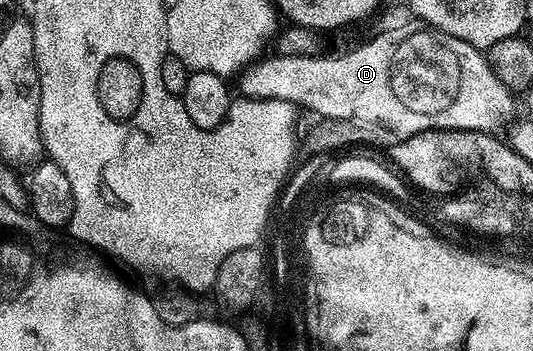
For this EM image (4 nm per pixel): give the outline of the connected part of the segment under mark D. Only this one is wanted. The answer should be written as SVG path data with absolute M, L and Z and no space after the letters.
M384 28L369 42L364 42L361 46L346 51L345 54L328 54L325 58L320 58L321 56L311 54L282 56L273 53L272 58L261 57L255 62L249 62L240 70L238 80L240 80L241 91L239 93L245 98L254 100L286 100L297 108L305 106L306 109L313 110L316 113L314 115L320 118L351 120L356 124L377 122L392 134L398 130L415 130L416 133L427 130L456 130L456 98L454 98L454 108L450 102L450 106L444 106L440 110L440 118L438 118L438 112L416 112L410 106L400 104L400 98L394 92L394 56L402 46L402 42L404 38L390 38L390 28Z

